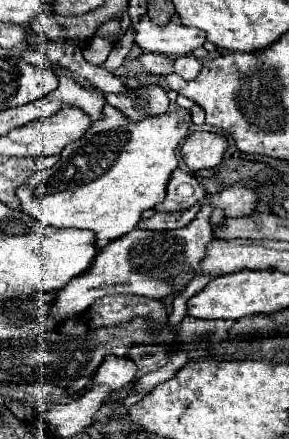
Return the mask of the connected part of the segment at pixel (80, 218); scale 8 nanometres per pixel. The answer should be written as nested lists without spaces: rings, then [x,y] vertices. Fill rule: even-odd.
[[[105,105],[103,117],[93,121],[81,139],[65,145],[65,149],[59,155],[61,159],[53,167],[39,171],[17,189],[21,209],[51,227],[91,229],[97,235],[97,247],[105,247],[109,239],[123,237],[125,233],[135,229],[145,209],[153,209],[165,199],[169,179],[173,171],[179,167],[177,147],[187,137],[189,129],[191,113],[183,107],[155,117],[147,115],[145,119],[135,123],[129,117],[125,117],[125,113],[121,113],[119,109]]]

